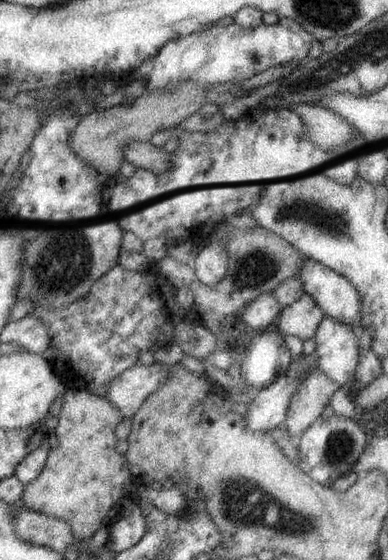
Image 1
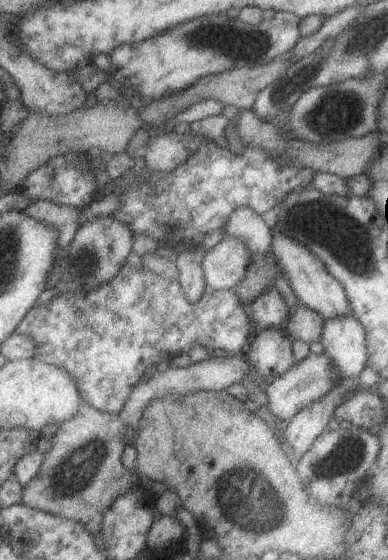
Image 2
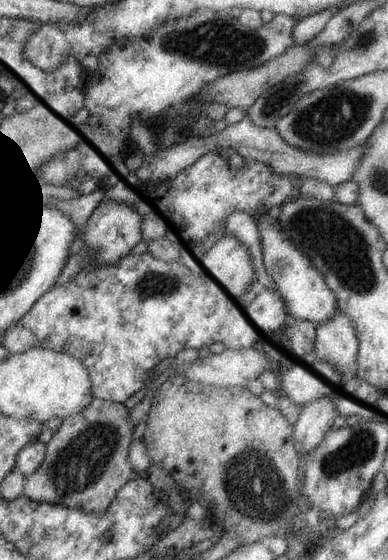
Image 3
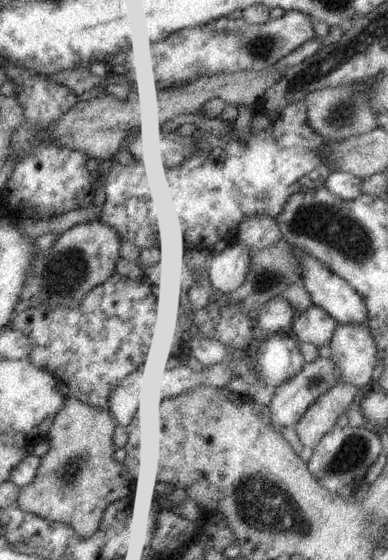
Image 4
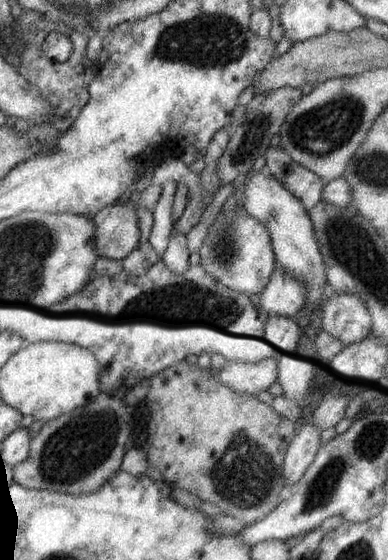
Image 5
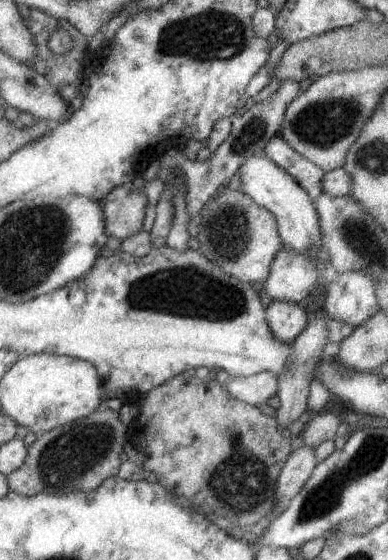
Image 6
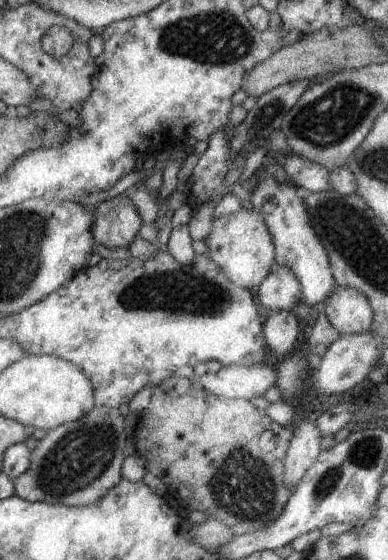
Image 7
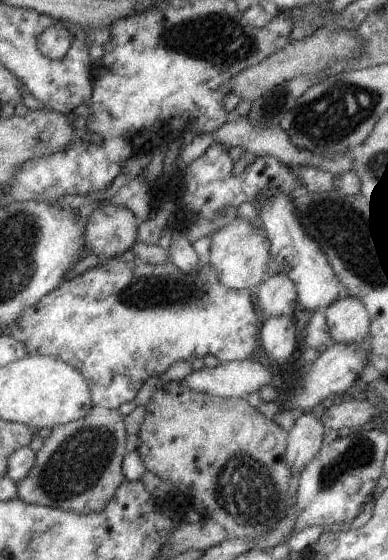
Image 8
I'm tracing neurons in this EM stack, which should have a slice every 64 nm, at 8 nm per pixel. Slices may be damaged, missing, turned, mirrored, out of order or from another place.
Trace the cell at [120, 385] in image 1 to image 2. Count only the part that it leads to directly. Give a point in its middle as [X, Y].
[215, 375]

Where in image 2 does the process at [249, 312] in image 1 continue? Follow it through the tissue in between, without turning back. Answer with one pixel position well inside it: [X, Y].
[270, 311]

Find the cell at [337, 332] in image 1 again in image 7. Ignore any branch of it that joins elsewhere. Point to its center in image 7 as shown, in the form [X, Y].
[350, 312]

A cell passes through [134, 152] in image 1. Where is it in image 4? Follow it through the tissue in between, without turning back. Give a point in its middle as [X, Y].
[168, 149]

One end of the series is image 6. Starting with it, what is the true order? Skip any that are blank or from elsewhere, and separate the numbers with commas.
6, 5, 7, 8, 3, 2, 4, 1

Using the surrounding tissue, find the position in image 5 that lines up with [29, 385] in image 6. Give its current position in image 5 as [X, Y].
[31, 374]

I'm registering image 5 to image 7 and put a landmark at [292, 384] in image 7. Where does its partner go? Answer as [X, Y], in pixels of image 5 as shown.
[294, 373]

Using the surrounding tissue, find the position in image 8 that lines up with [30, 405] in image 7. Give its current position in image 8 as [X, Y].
[30, 405]

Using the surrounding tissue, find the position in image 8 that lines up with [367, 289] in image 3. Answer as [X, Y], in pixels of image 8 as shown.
[375, 279]

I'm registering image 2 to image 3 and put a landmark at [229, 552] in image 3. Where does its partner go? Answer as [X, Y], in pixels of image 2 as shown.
[223, 559]

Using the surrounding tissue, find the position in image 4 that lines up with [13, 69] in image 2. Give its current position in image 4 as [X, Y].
[6, 69]

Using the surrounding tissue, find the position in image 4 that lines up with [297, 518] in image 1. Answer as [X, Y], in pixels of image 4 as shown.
[309, 521]

